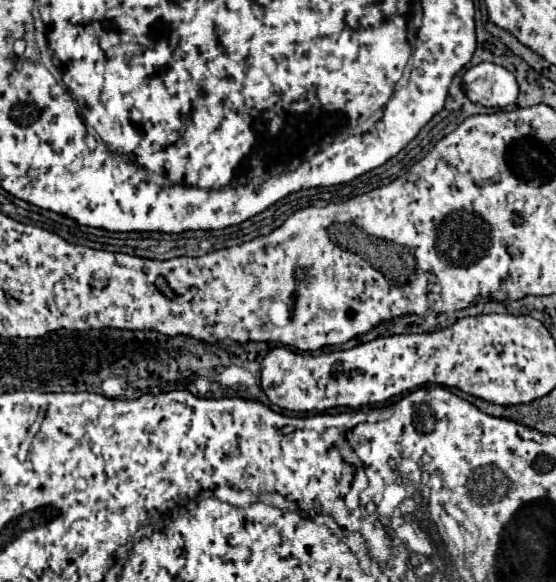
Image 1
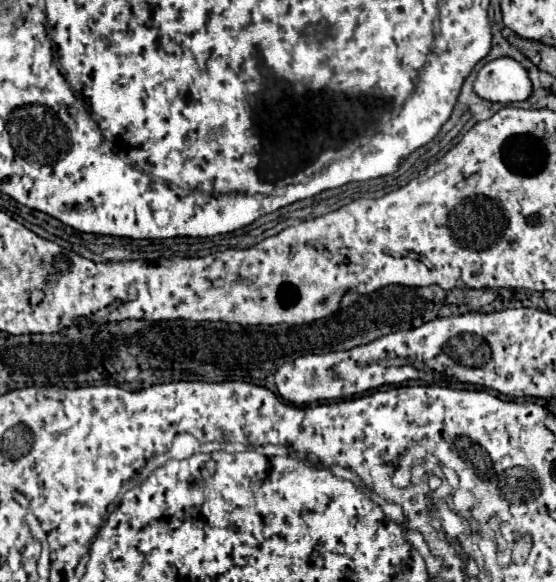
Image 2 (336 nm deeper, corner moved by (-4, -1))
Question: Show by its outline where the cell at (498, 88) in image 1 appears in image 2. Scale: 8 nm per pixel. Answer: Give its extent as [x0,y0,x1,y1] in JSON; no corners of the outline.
[474,58,532,104]

